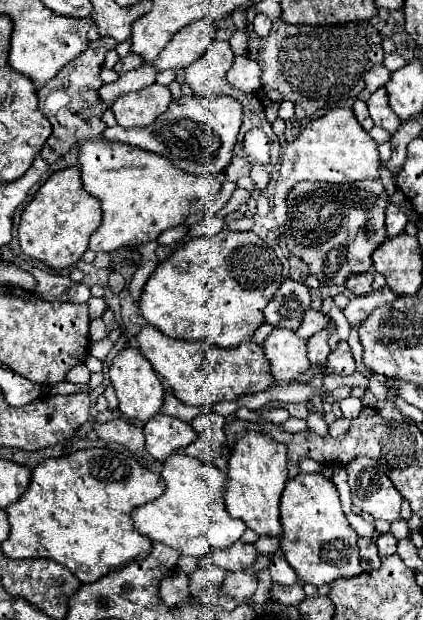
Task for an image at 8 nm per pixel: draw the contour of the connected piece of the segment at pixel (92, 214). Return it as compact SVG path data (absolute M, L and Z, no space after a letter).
M68 167L56 171L36 193L32 203L24 209L18 227L20 249L50 269L62 271L72 267L88 249L88 239L100 223L100 203L82 187L80 167Z

